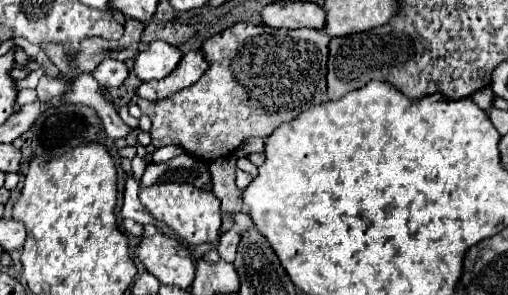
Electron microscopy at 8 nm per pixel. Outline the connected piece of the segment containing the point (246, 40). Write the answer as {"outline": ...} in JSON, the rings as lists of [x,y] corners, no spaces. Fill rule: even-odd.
{"outline":[[[239,22],[211,38],[207,38],[201,46],[205,62],[209,68],[197,84],[175,92],[169,98],[149,102],[137,100],[141,112],[151,118],[151,144],[161,148],[167,146],[169,140],[181,146],[185,152],[197,156],[205,162],[213,162],[221,156],[229,156],[235,148],[249,136],[267,138],[281,122],[291,122],[301,112],[309,110],[315,104],[325,102],[325,72],[327,72],[327,44],[329,36],[323,30],[315,28],[299,28],[299,30],[275,30],[267,26],[255,26],[247,22]]]}

